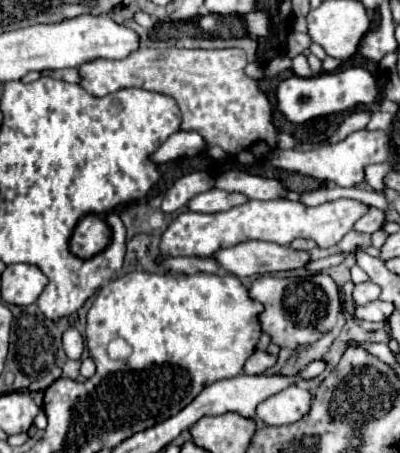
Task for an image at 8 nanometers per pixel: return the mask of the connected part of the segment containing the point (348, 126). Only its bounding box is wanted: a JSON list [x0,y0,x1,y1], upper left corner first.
[336,111,370,139]

